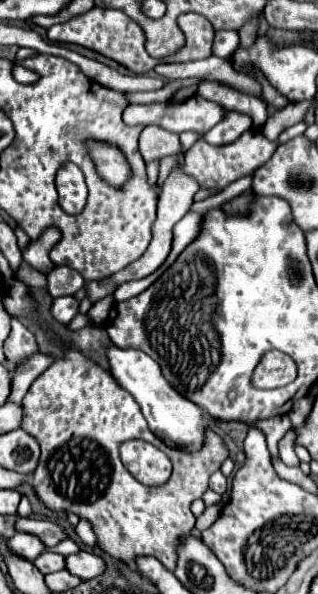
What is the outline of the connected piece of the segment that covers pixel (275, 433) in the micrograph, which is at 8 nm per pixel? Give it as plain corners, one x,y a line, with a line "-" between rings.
275,416
275,418
269,418
269,420
257,420
253,422
251,426
257,426
265,430
267,434
267,444
269,444
269,454
271,458
279,458
279,450
277,450
277,444
279,440
291,430
291,422
287,416

